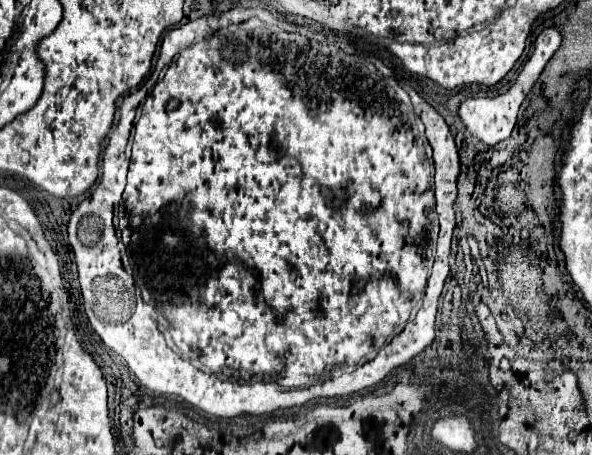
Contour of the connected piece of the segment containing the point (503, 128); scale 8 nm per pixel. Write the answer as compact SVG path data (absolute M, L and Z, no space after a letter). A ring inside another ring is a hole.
M555 27L545 29L545 31L537 37L533 57L525 63L523 71L519 73L517 83L515 83L505 95L499 95L499 97L493 97L493 99L487 99L487 97L469 97L469 99L465 99L465 101L461 103L461 107L459 107L461 121L463 121L463 125L465 125L479 141L483 141L483 143L487 143L487 145L497 145L499 141L503 141L503 139L507 139L507 137L511 135L511 131L513 131L513 127L515 127L515 121L517 121L517 113L519 113L521 103L525 101L527 93L533 89L535 81L539 79L539 75L541 75L543 67L547 65L547 61L549 61L549 59L553 57L553 53L557 51L559 43L561 43L561 33L559 33Z

